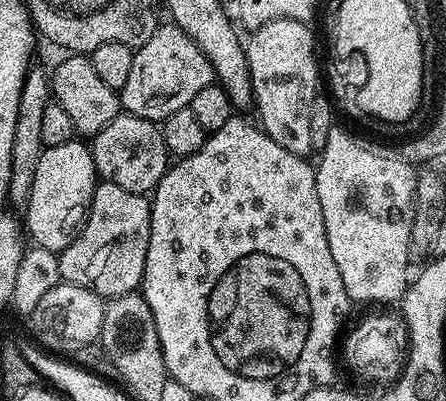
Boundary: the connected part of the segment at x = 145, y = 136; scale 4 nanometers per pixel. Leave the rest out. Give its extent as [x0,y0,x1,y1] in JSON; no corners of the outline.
[90,114,168,196]

